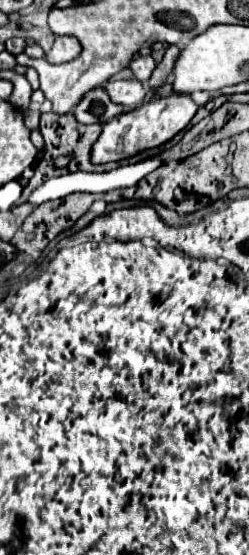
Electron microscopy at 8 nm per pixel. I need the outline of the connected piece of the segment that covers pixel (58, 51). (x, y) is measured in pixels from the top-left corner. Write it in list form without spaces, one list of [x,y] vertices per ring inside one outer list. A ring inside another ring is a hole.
[[[57,37],[55,43],[53,43],[53,47],[51,47],[51,51],[45,55],[45,61],[53,63],[53,65],[67,63],[73,57],[77,57],[77,53],[81,51],[79,47],[81,45],[77,45],[75,37]]]

